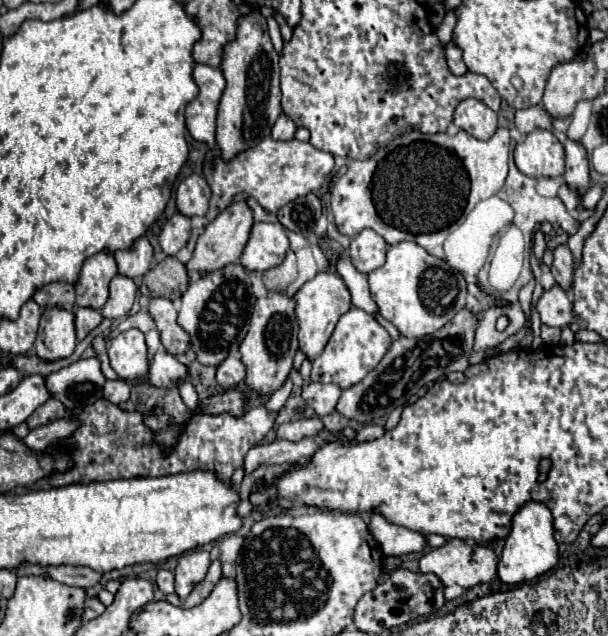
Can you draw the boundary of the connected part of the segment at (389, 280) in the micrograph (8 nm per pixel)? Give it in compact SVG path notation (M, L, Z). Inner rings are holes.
M412 242L390 246L384 266L368 274L368 284L374 302L380 306L380 316L390 320L406 338L420 338L440 330L466 306L464 276Z

